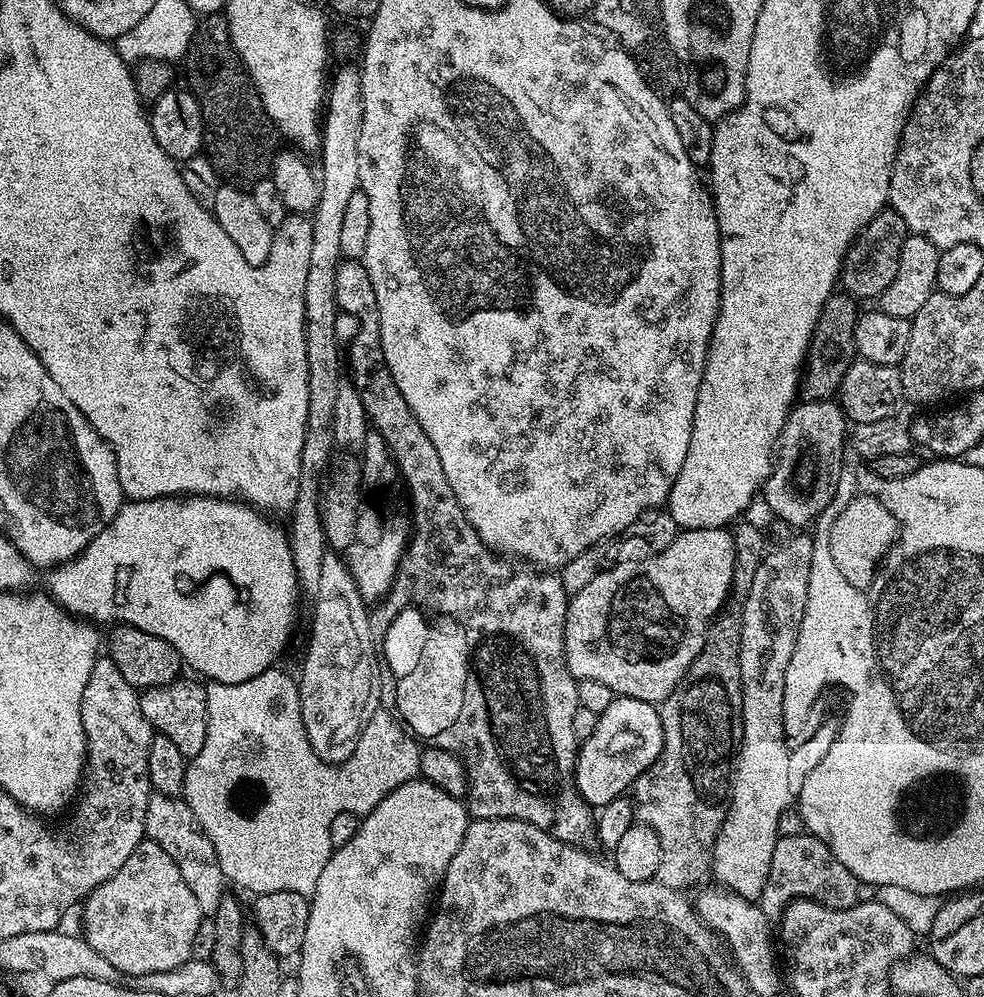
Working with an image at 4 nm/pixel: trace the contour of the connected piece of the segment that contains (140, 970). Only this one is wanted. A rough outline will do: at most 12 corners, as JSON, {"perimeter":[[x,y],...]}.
{"perimeter":[[158,842],[83,901],[121,977],[192,959],[202,913]]}

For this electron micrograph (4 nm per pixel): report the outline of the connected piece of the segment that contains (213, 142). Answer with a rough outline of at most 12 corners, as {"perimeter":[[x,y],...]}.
{"perimeter":[[208,14],[182,59],[203,155],[232,186],[272,171],[278,132]]}

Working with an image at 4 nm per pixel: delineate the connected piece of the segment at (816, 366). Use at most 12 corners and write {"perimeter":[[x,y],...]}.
{"perimeter":[[833,294],[818,314],[799,390],[831,400],[857,359],[862,312]]}

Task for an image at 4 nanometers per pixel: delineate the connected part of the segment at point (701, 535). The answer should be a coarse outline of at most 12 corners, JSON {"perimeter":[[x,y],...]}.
{"perimeter":[[727,527],[568,601],[577,682],[657,706],[731,593]]}

